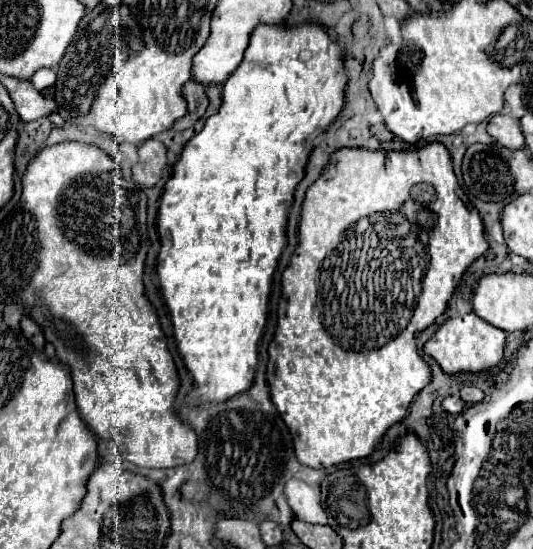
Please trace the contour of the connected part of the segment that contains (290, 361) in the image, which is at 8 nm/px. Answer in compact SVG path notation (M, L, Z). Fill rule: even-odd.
M427 143L425 147L419 147L415 151L401 151L401 153L389 151L385 155L383 167L381 167L381 157L377 157L377 151L369 149L339 149L331 155L329 165L323 169L321 177L307 189L303 201L301 223L299 223L299 247L295 249L289 267L282 273L277 331L269 345L269 363L267 363L267 383L271 387L271 399L293 435L295 455L299 463L319 469L319 467L335 467L355 459L365 459L379 447L387 429L399 423L409 413L409 405L413 403L417 393L431 383L433 377L431 367L417 353L419 351L417 335L425 331L429 325L433 325L435 319L447 309L447 303L453 291L457 289L465 269L487 249L489 243L485 239L483 221L473 221L471 209L461 199L461 189L453 175L451 155L445 149L445 145ZM381 215L389 215L387 221L393 221L391 215L403 215L409 225L381 225Z

